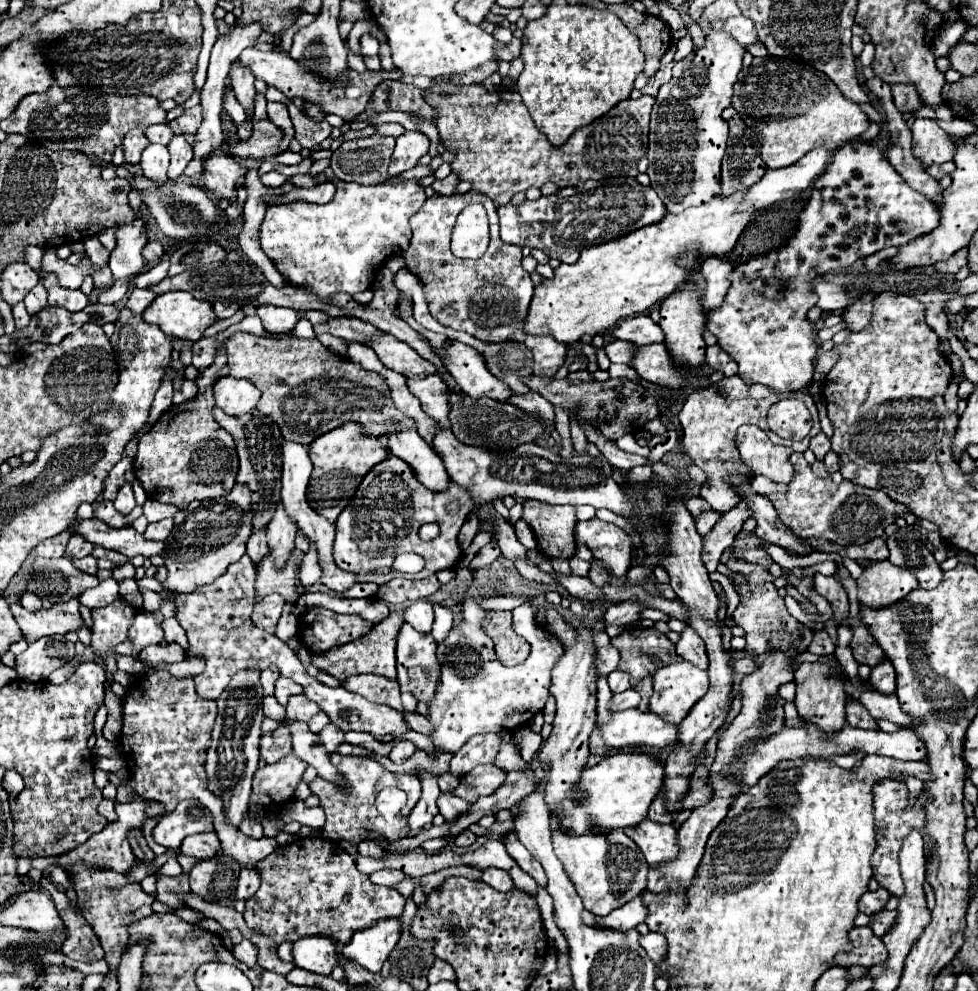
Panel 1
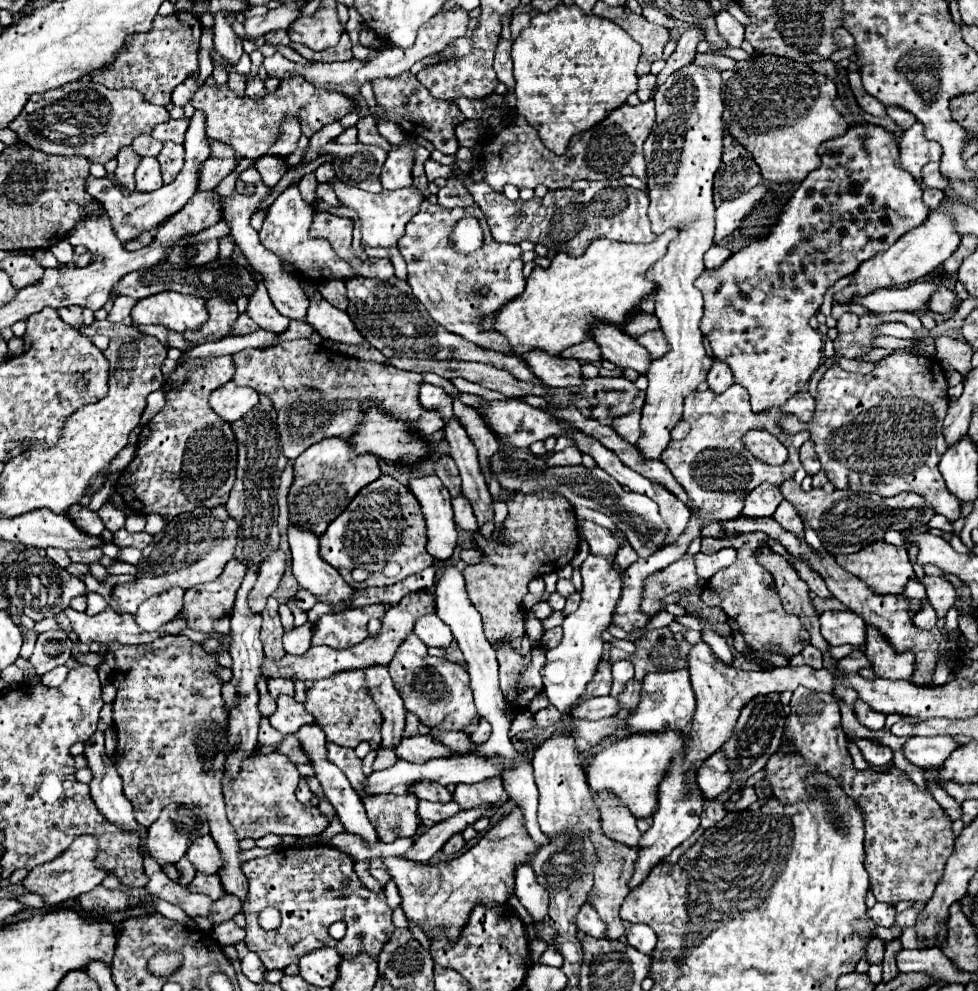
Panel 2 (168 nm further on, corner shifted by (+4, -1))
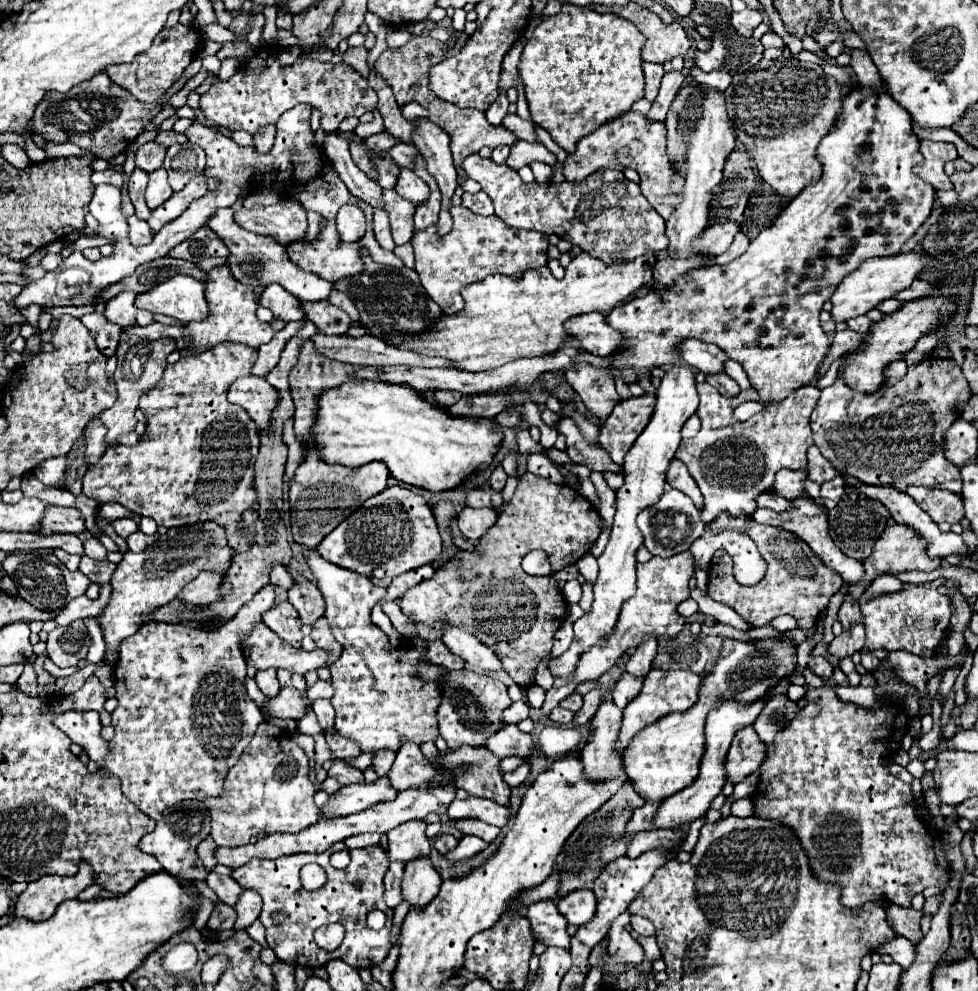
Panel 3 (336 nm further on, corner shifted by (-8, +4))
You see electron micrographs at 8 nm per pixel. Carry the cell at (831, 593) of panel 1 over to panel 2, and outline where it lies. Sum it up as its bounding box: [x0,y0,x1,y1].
[820,612,864,646]

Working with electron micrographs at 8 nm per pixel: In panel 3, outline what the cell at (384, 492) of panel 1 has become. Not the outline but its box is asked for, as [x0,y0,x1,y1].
[316,485,442,587]

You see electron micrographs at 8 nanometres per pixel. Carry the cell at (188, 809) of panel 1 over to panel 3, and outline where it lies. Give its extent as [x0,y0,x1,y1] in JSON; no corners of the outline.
[140,801,210,881]

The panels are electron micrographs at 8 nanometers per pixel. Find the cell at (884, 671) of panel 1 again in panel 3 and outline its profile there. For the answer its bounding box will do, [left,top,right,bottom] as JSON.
[860,579,958,659]

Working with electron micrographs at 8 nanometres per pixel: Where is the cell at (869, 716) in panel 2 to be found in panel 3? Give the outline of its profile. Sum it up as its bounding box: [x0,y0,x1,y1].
[836,685,878,709]

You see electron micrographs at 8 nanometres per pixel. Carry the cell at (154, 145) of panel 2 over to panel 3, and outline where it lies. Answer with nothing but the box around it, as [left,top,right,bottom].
[136,141,166,171]

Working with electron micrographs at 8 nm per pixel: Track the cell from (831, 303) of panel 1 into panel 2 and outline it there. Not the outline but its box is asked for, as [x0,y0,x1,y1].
[854,282,938,312]

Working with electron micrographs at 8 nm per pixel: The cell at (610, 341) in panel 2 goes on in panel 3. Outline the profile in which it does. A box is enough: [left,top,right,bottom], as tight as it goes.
[564,313,628,355]

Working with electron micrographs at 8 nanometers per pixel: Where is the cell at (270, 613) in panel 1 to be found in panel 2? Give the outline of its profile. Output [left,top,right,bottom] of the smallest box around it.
[260,596,286,660]

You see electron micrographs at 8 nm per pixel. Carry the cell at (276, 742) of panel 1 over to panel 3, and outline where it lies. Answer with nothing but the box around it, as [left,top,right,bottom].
[328,759,364,785]

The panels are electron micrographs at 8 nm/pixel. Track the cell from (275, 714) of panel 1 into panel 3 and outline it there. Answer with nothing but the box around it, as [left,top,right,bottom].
[256,669,280,697]

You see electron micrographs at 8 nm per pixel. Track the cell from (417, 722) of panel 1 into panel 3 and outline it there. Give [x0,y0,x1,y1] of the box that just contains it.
[486,725,534,759]

